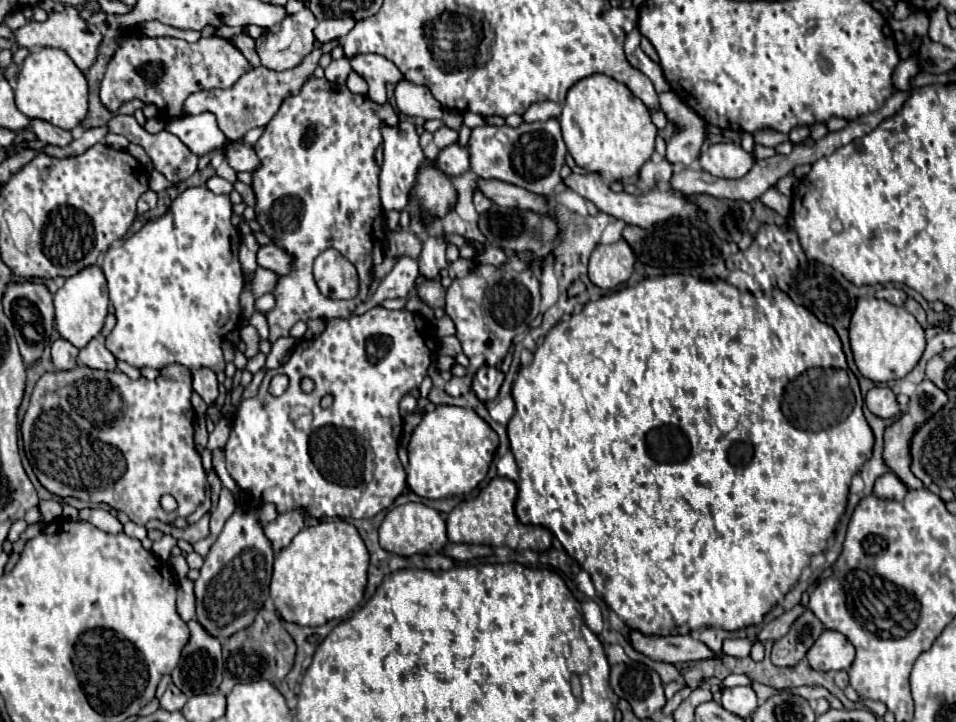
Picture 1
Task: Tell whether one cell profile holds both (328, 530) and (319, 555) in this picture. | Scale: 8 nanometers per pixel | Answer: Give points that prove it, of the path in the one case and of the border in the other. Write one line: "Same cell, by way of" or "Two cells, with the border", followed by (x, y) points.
Same cell, by way of (329, 542)

